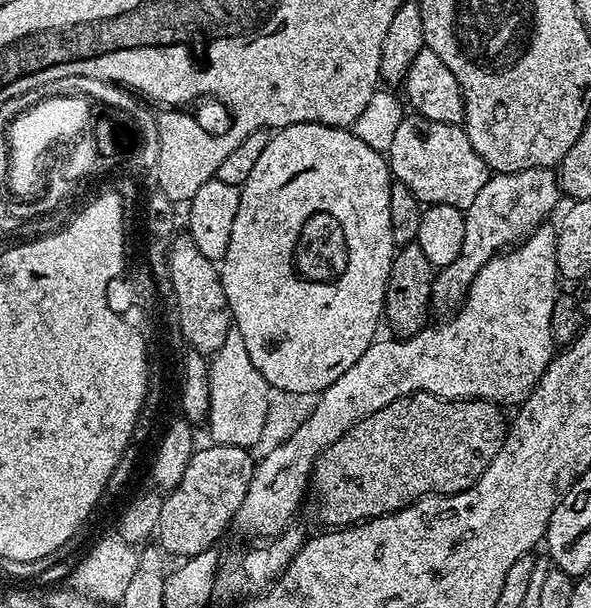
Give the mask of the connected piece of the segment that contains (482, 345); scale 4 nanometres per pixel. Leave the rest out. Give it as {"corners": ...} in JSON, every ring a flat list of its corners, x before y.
{"corners":[[553,225,535,227,521,242,495,254,492,260,488,260,476,272,465,298,439,326,430,324,410,338,389,340,390,342,376,340,369,346,364,356,360,356,360,360,356,360,356,364,352,364,352,368,348,368,348,372,340,376,340,380,336,380,318,395,319,403,308,420,304,420,304,424,300,424,300,428,296,428,296,432,292,432,292,436,288,436,284,444,265,451,261,455,262,459,257,459,247,495,239,510,234,513,233,529,254,538,250,540,272,540,283,533,290,524,290,517,302,502,302,493,305,490,307,493,308,479,318,453,360,420,372,416,372,412,380,412,380,408,392,404,392,400,400,400,404,396,415,394,417,390,434,394,438,398,482,398,485,402,495,404,517,403,529,396,548,368,550,359,556,354,552,336,552,310,554,301,560,294,557,243,558,232]]}

